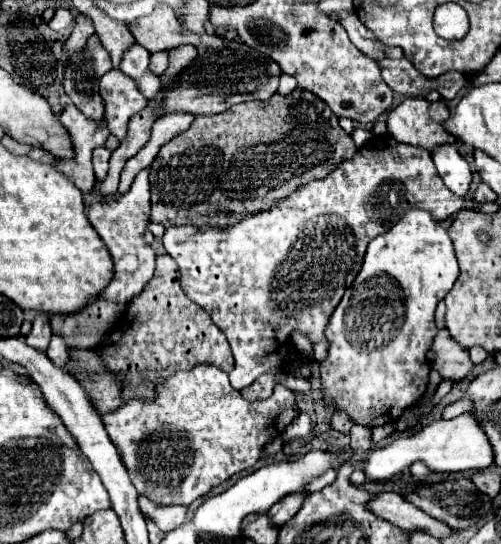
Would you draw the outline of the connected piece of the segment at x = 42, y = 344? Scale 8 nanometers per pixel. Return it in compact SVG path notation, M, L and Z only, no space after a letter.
M38 312L36 318L32 320L32 330L26 336L26 342L30 346L36 346L38 350L46 350L48 342L50 342L50 334L52 334L52 328L50 328L48 314L46 312Z

